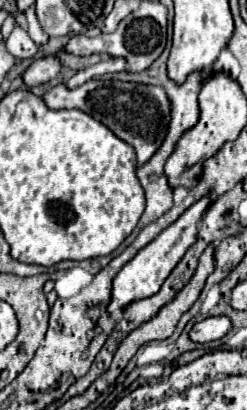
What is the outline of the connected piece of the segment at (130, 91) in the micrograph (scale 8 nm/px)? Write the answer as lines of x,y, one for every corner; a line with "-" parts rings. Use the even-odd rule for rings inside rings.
88,80
86,84
74,90
70,90
66,84
58,84
48,94
44,94
44,100
52,110
78,108
100,120
120,140
124,140
136,150
138,166
144,166
156,154
168,134
170,100
162,86
148,86
122,80

